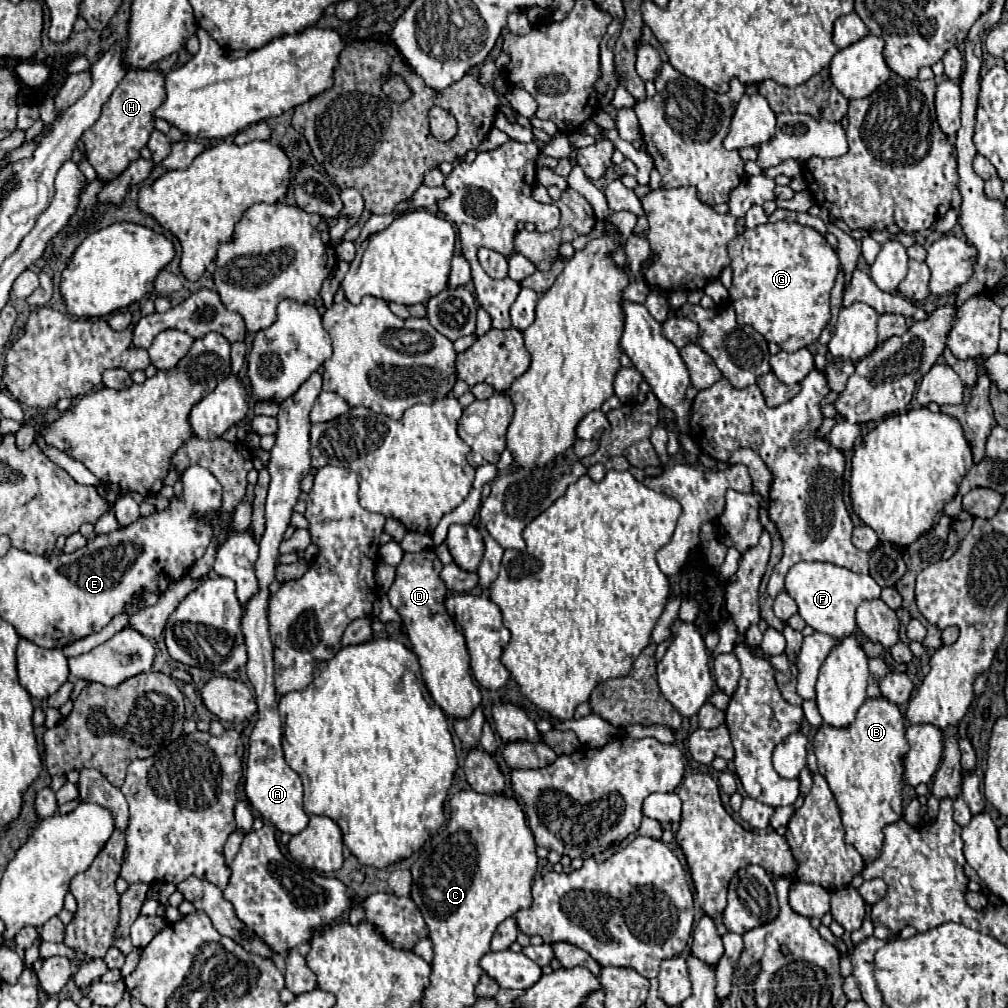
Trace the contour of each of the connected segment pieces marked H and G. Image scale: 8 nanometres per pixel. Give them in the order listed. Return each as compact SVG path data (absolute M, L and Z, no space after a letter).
M157 69L145 71L127 71L123 83L113 91L109 101L103 105L99 121L93 129L83 133L83 143L87 149L87 159L95 167L97 177L103 181L111 181L121 175L133 159L139 159L141 147L147 145L151 131L155 129L153 111L163 103L163 73Z
M765 223L753 229L745 229L735 239L731 239L731 243L727 245L727 253L733 269L733 285L729 289L729 299L731 303L735 299L735 311L741 325L751 325L767 341L773 339L787 353L803 349L819 339L821 331L831 319L829 293L839 273L839 255L827 243L825 235L799 223Z

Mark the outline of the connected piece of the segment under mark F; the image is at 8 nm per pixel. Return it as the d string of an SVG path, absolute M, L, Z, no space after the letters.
M807 561L797 563L789 569L785 589L797 601L799 615L807 625L811 625L819 633L827 633L837 639L853 635L857 631L855 609L863 601L879 599L881 595L881 587L869 575L859 575L833 563L807 563Z

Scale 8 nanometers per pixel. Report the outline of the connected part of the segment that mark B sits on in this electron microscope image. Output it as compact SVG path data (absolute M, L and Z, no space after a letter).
M885 697L867 699L857 711L857 719L851 727L835 729L823 725L815 733L813 751L817 755L819 773L827 779L829 789L833 791L839 805L841 821L845 827L845 841L859 851L865 865L875 861L883 845L883 827L903 817L903 755L907 755L907 739L899 707Z

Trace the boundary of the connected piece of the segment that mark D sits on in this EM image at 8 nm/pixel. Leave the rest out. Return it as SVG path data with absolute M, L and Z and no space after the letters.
M425 549L419 553L405 553L401 563L395 567L395 583L391 585L387 597L391 601L391 607L401 615L407 627L413 651L419 657L423 681L433 701L449 717L457 719L471 715L471 711L481 703L481 693L473 683L469 671L469 653L465 647L463 633L455 627L443 603L443 599L447 597L447 589L439 579L441 567L443 565L433 549Z

